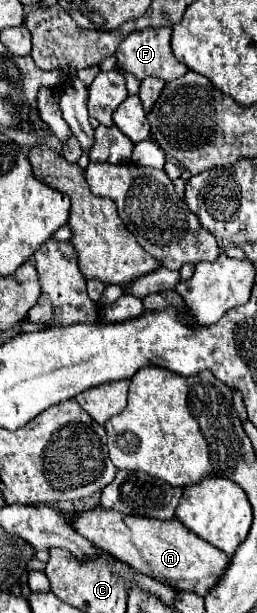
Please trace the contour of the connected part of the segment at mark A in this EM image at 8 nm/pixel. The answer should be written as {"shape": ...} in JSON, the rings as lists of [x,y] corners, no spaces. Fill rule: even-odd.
{"shape":[[[98,506],[84,512],[68,512],[68,520],[72,520],[72,526],[76,528],[76,532],[80,532],[80,536],[84,536],[96,548],[108,552],[110,556],[124,560],[136,572],[164,582],[174,590],[188,590],[198,596],[206,596],[206,592],[220,578],[230,560],[224,552],[184,528],[184,524],[180,524],[180,520],[176,518],[152,520],[120,514],[116,510],[106,510]]]}

